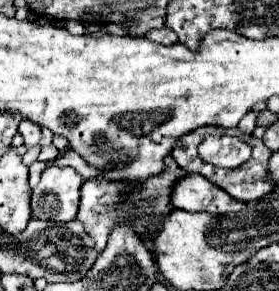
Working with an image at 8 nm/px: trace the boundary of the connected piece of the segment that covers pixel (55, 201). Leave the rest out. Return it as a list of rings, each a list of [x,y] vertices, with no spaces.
[[[47,167],[31,195],[33,217],[57,223],[73,221],[79,209],[81,183],[83,177],[71,167]]]

